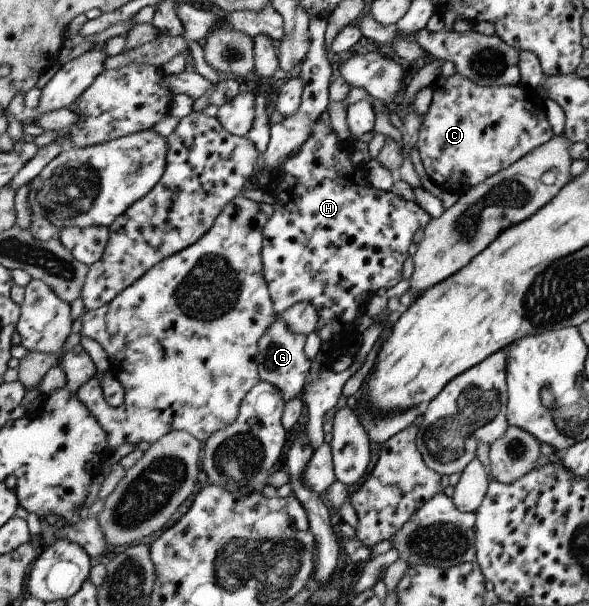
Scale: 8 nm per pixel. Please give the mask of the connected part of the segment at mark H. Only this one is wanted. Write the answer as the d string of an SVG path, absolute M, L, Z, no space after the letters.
M321 118L305 146L289 156L275 174L281 176L273 177L267 186L275 198L271 220L265 226L263 262L276 314L283 314L297 302L311 302L319 310L316 330L321 341L337 342L337 336L341 336L340 350L347 351L361 338L357 320L365 314L371 297L381 288L393 288L401 282L407 246L415 230L424 229L431 216L395 192L377 190L371 184L367 168L351 162L350 146L345 146L334 127Z

